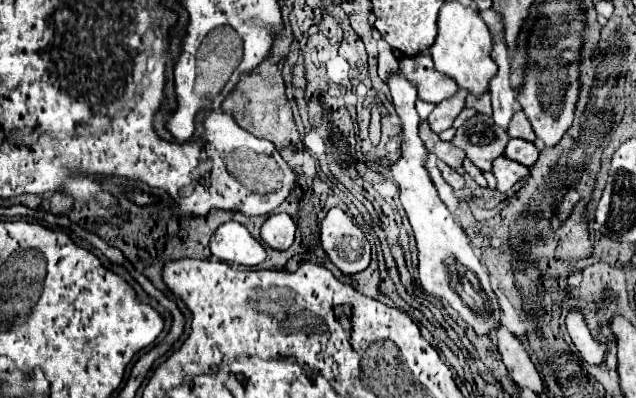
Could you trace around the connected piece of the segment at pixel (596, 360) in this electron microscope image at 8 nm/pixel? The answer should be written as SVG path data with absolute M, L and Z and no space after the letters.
M572 310L566 318L566 326L568 332L572 336L572 342L576 344L578 352L582 354L582 358L590 364L600 364L604 360L606 354L606 346L596 342L596 338L590 334L588 324L584 322L584 316L580 310Z

